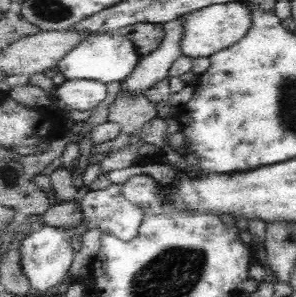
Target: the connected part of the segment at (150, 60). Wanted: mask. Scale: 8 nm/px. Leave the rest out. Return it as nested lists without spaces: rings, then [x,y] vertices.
[[[186,16],[164,24],[164,38],[159,47],[140,58],[135,69],[120,84],[120,92],[144,94],[155,82],[167,79],[171,66],[182,56],[183,21]]]

